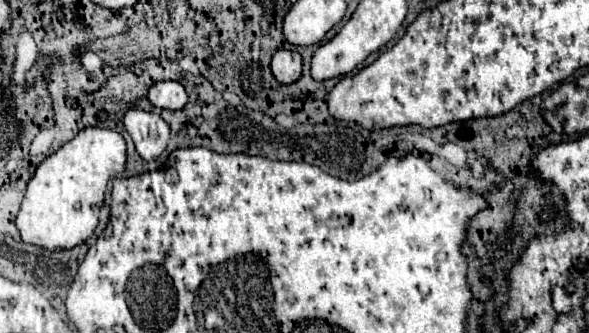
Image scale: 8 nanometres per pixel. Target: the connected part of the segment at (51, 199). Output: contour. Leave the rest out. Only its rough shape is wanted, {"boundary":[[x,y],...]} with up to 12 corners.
{"boundary":[[84,128],[28,182],[26,244],[70,250],[98,226],[126,142]]}

